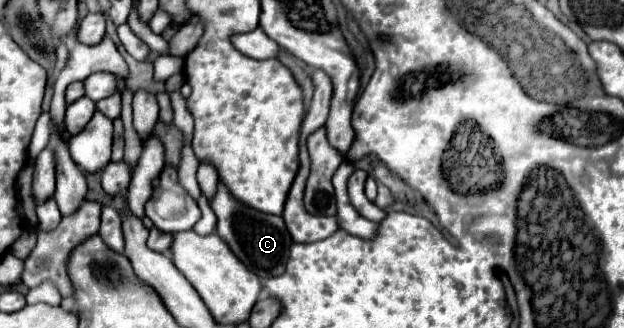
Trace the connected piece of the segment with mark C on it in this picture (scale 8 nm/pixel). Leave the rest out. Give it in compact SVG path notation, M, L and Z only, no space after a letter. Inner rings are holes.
M221 182L217 186L215 198L211 200L211 208L217 216L217 234L227 242L231 252L251 272L255 272L259 278L273 278L285 272L285 266L289 260L291 236L281 216L271 216L271 214L261 214L257 210L249 210L245 204L233 200Z

